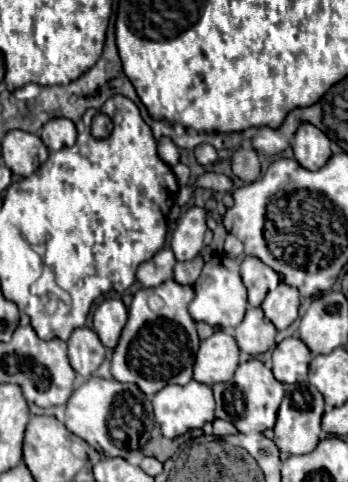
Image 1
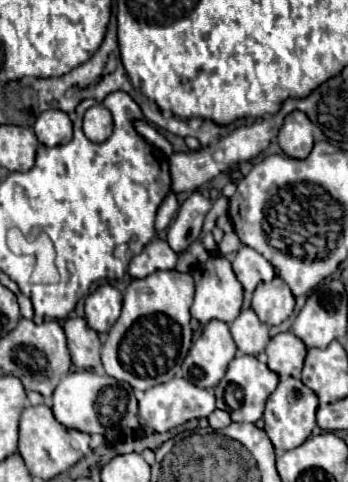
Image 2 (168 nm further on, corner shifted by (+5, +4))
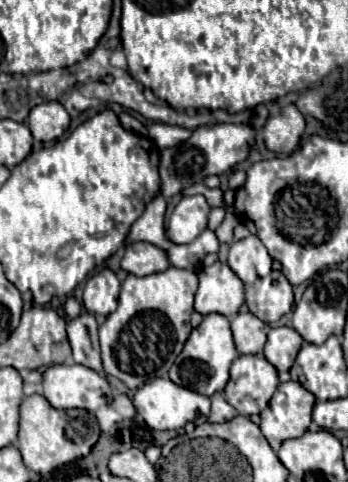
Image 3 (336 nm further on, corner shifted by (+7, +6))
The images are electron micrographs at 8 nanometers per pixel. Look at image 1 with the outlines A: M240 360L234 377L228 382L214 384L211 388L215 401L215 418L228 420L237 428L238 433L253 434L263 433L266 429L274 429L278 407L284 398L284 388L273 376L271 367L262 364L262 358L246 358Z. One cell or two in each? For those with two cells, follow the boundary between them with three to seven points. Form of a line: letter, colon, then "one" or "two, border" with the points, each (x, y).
A: one

